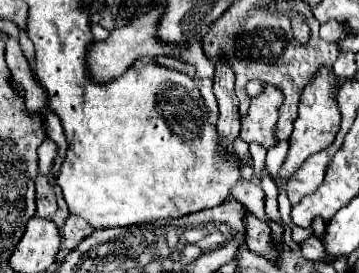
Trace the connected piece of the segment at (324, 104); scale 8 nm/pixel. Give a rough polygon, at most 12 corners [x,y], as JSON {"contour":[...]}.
{"contour":[[321,67],[305,85],[289,153],[289,175],[339,131],[339,77]]}

